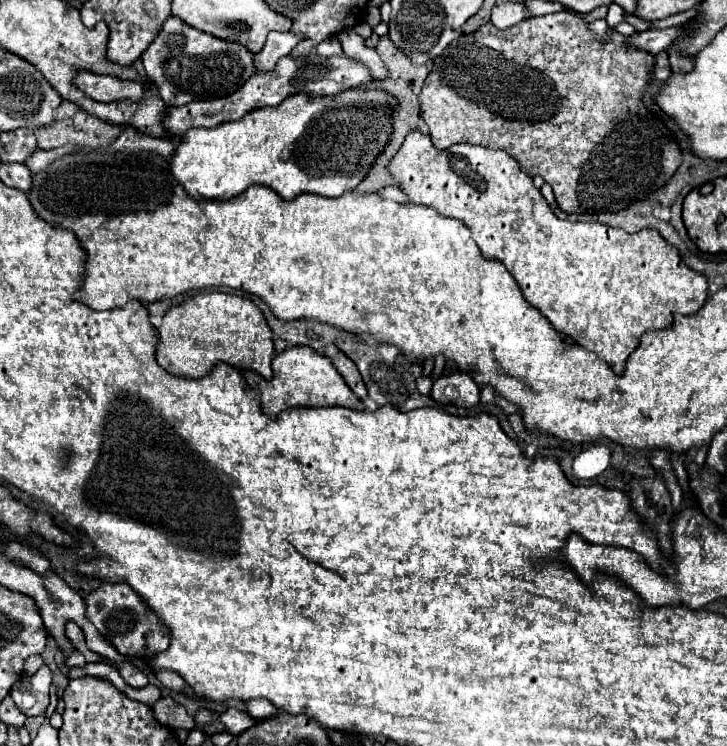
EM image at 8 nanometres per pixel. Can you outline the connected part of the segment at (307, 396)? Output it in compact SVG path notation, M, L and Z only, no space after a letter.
M294 346L290 350L284 350L272 360L272 369L273 376L270 380L264 380L256 372L244 372L244 378L248 380L250 388L258 392L262 410L270 418L276 418L280 412L294 406L346 406L354 410L364 410L362 400L344 384L344 378L338 370L334 370L332 362L308 346Z

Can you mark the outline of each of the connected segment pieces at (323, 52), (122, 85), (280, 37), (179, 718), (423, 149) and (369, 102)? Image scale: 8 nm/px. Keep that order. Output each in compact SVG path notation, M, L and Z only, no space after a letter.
M328 38L326 42L322 42L320 46L316 46L316 50L318 50L318 54L320 56L334 56L334 54L342 54L342 46L340 46L340 42L338 42L338 38Z
M80 72L74 84L98 102L114 102L124 98L142 98L144 86L134 80L120 80L116 76L98 76L92 72Z
M270 32L262 52L254 54L256 68L258 70L270 70L270 68L274 68L274 64L282 56L288 56L296 48L296 44L302 42L302 40L304 40L302 34L294 34L294 32Z
M162 697L152 707L156 720L171 729L191 730L197 726L194 718L171 697Z
M414 130L406 136L404 140L404 146L402 150L396 154L396 158L390 162L390 174L394 176L394 180L400 184L400 188L408 194L410 202L412 204L424 204L424 206L432 206L434 210L438 210L442 216L448 216L448 218L460 218L472 232L472 238L474 242L480 246L482 250L482 256L484 258L496 258L500 260L506 270L514 276L514 280L518 282L518 286L522 288L522 294L524 298L536 308L542 312L542 316L548 318L548 322L558 330L558 332L564 332L564 334L570 334L582 348L594 352L598 358L602 358L604 362L608 362L612 366L612 370L620 376L622 374L622 366L626 366L626 360L628 356L632 354L632 350L638 348L640 344L640 336L648 330L662 330L662 328L668 328L672 324L672 314L674 312L680 312L684 315L690 315L696 313L706 302L708 298L708 280L704 274L698 274L694 272L692 268L688 268L682 258L680 258L680 252L676 246L668 244L656 230L640 230L640 232L634 232L634 234L628 234L620 228L612 228L612 226L604 226L604 224L598 224L598 222L570 222L570 220L560 220L552 208L548 206L548 202L542 198L540 190L532 184L532 178L520 170L518 162L504 150L492 150L492 148L484 148L484 146L470 146L470 144L456 144L456 146L450 146L448 150L438 150L434 144L432 144L432 138L430 136L424 136L420 130Z
M350 88L334 96L308 96L296 92L274 108L252 110L240 120L220 124L218 128L190 128L178 144L170 168L174 178L194 200L234 198L252 184L268 186L284 200L304 192L336 198L346 190L354 190L388 146L392 134L390 114L398 104L398 98L382 88Z

